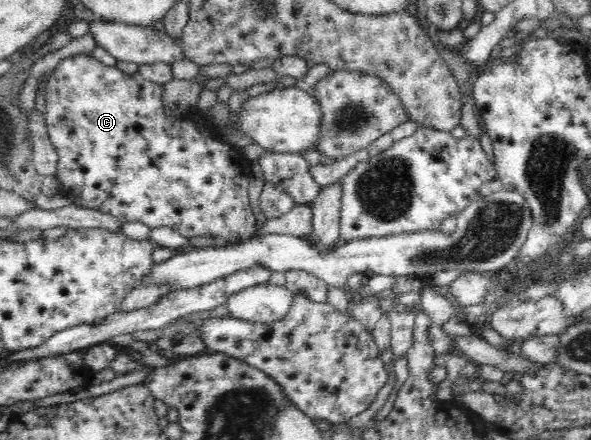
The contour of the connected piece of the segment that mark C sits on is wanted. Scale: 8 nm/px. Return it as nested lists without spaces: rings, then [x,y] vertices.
[[[90,54],[72,55],[72,57],[66,57],[58,63],[47,80],[44,95],[48,136],[58,154],[55,177],[60,181],[60,195],[68,197],[72,204],[112,214],[121,222],[142,221],[150,228],[170,227],[188,238],[217,236],[224,237],[228,241],[238,239],[244,241],[254,237],[258,224],[249,201],[249,177],[244,173],[244,167],[242,167],[241,152],[232,144],[221,140],[219,129],[212,123],[212,119],[208,115],[200,117],[193,115],[193,112],[191,112],[184,117],[180,117],[180,119],[165,115],[164,100],[162,100],[164,95],[163,85],[148,81],[139,72],[125,75],[115,66],[106,67],[100,61],[91,57]]]

